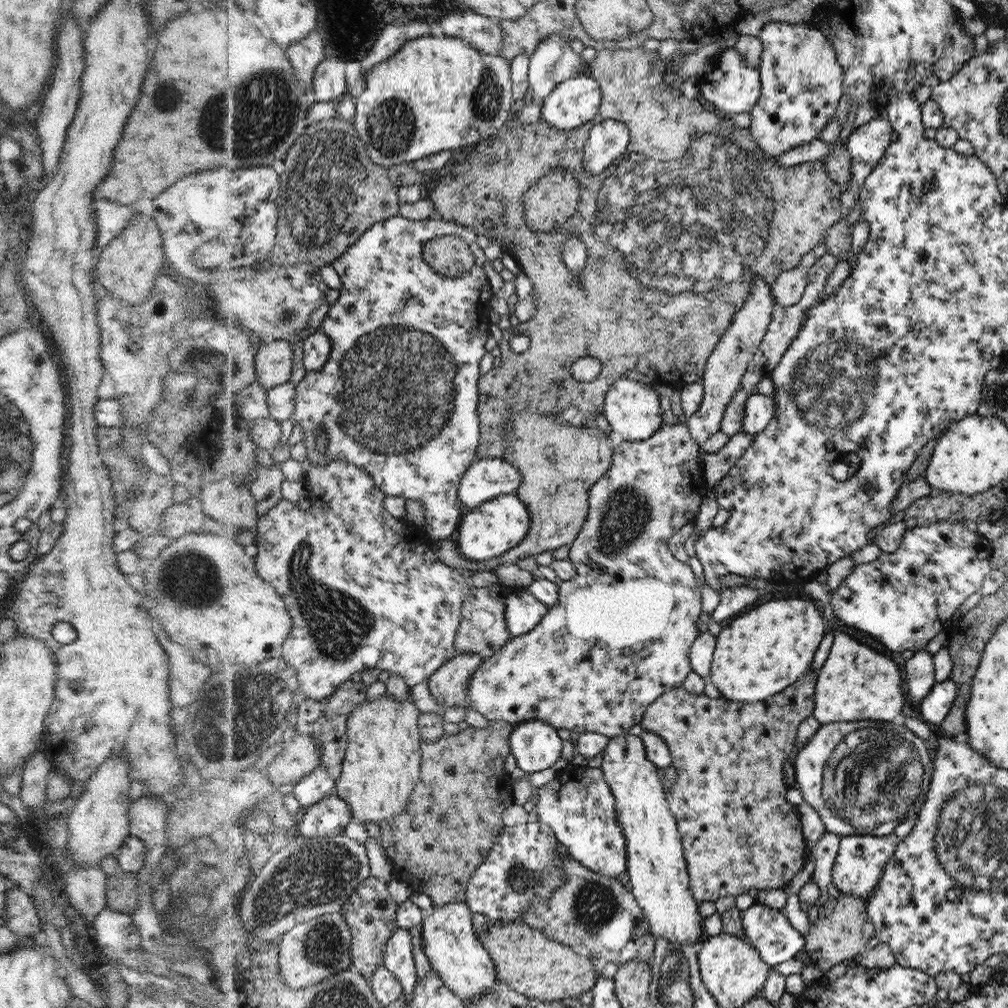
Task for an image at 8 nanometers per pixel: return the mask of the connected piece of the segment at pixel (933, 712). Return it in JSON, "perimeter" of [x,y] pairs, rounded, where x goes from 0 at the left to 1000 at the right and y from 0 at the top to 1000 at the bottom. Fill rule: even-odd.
{"perimeter":[[[943,674],[921,686],[921,690],[912,698],[913,708],[926,722],[930,721],[942,708],[942,702],[950,690],[950,679]]]}

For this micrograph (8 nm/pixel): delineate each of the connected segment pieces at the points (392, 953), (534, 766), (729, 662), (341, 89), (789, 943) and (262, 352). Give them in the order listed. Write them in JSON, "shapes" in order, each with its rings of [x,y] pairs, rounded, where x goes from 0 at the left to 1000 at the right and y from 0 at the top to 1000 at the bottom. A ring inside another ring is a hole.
{"shapes":[[[[396,921],[383,938],[383,959],[385,959],[401,978],[403,997],[410,993],[413,974],[415,974],[415,960],[411,952],[411,929],[405,922]]],[[[528,713],[511,718],[509,723],[504,737],[516,764],[536,766],[557,752],[558,734],[548,719]]],[[[794,592],[766,596],[764,599],[752,601],[750,605],[744,605],[738,611],[726,615],[726,619],[718,623],[710,632],[712,639],[707,647],[704,675],[718,694],[730,697],[752,697],[764,690],[773,689],[772,687],[776,687],[780,681],[784,681],[786,677],[790,677],[794,671],[802,667],[812,639],[816,637],[817,627],[819,621],[815,609],[812,607],[807,596]]],[[[324,58],[313,73],[311,94],[317,101],[335,101],[341,94],[346,93],[343,79],[345,63],[337,58]]],[[[750,895],[736,906],[741,934],[759,954],[767,959],[791,952],[799,938],[799,930],[784,918],[779,903]]],[[[286,336],[255,339],[257,377],[266,387],[290,377],[293,368],[292,344]]]]}

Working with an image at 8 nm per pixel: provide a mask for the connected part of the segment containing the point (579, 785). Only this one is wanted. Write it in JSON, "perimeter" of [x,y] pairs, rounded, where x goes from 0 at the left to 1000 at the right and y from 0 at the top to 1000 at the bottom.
{"perimeter":[[[575,760],[569,766],[552,771],[535,782],[533,794],[531,805],[534,814],[548,821],[554,834],[563,841],[564,849],[571,855],[585,861],[587,865],[609,871],[616,871],[622,864],[622,832],[614,816],[614,808],[611,807],[610,789],[595,761]]]}

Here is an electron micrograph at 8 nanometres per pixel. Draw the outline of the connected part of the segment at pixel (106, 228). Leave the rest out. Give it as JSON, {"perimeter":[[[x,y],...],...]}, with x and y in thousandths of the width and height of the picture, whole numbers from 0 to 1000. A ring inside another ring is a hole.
{"perimeter":[[[93,197],[91,208],[95,211],[96,242],[94,246],[107,244],[138,211],[123,202],[115,202],[109,197]]]}

